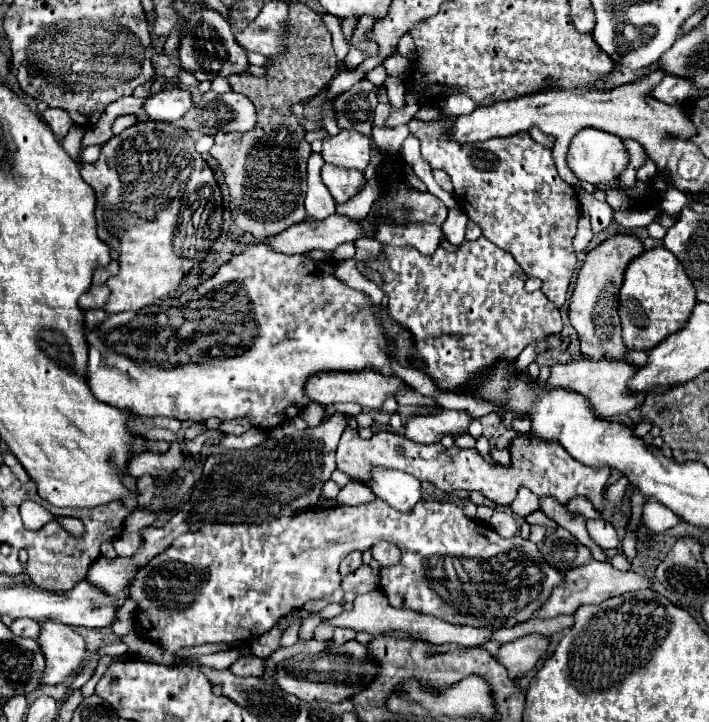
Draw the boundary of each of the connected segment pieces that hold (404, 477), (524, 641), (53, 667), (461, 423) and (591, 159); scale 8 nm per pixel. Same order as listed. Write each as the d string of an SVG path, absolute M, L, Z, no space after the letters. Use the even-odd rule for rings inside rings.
M374 468L374 478L368 486L380 500L388 502L398 512L410 512L422 500L420 482L406 472L386 472L386 468Z
M530 634L504 644L496 658L508 668L510 676L522 678L528 670L534 668L534 664L546 652L546 648L548 648L548 636Z
M44 622L38 636L42 652L46 652L46 684L60 684L70 680L86 658L86 642L66 624Z
M440 410L436 414L412 416L406 424L404 436L414 442L440 442L442 436L460 436L468 432L468 426L474 422L466 410Z
M584 128L582 132L578 132L578 136L574 136L570 150L568 150L570 170L580 180L586 180L594 186L618 180L620 174L628 168L628 160L630 160L630 154L628 154L628 148L624 146L624 140L618 138L616 134L602 132L602 130L596 130L596 128Z

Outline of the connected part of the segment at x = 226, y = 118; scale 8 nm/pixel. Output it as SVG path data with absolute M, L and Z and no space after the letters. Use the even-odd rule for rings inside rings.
M208 90L178 124L184 130L214 136L220 130L250 132L256 128L256 106L244 94L216 94Z

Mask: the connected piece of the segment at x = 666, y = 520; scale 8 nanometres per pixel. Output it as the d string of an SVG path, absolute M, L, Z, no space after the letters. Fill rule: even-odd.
M654 500L644 502L640 526L646 528L646 532L666 532L668 528L672 528L676 524L678 524L678 516L674 512L670 512L664 504L654 502Z

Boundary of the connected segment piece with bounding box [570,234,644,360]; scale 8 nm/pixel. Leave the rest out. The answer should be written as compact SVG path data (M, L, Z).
M616 234L596 248L592 248L578 272L574 294L570 298L570 322L578 332L582 354L590 358L616 358L622 360L626 346L622 342L620 318L618 318L618 290L622 286L622 276L630 260L644 252L644 244L630 234Z

